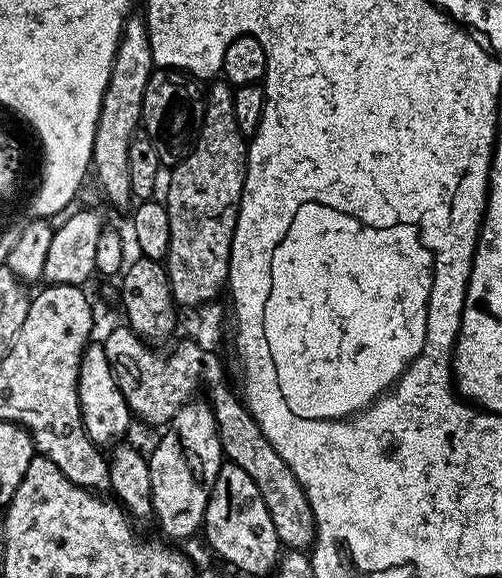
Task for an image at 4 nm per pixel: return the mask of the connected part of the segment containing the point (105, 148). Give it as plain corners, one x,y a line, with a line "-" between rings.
130,16
121,30
121,43
117,46
117,55
113,61
113,71
107,88
103,92
103,104
99,108
99,120
95,128
93,145
92,173
97,173
97,182
109,202
125,206
131,202
131,179
127,172
127,148
131,140
137,137
143,112
143,92
147,92
147,80
155,67
151,56
151,36
144,17

